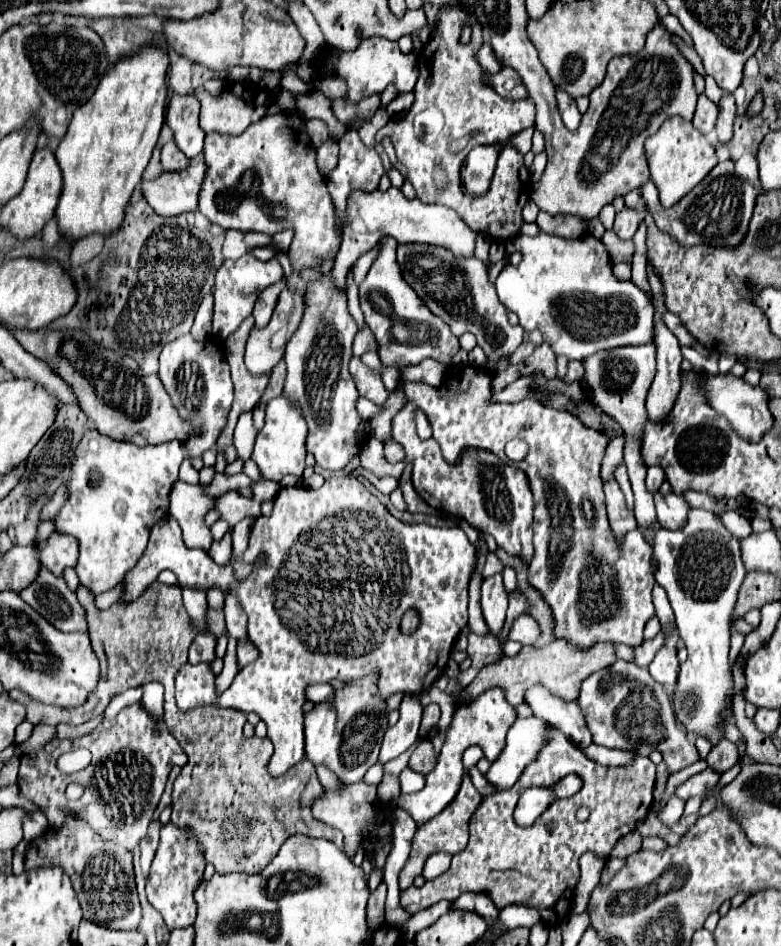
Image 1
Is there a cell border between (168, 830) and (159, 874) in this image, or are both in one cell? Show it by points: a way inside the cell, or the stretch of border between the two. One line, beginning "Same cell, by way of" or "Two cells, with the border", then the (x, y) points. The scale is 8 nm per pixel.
Same cell, by way of (163, 852)

